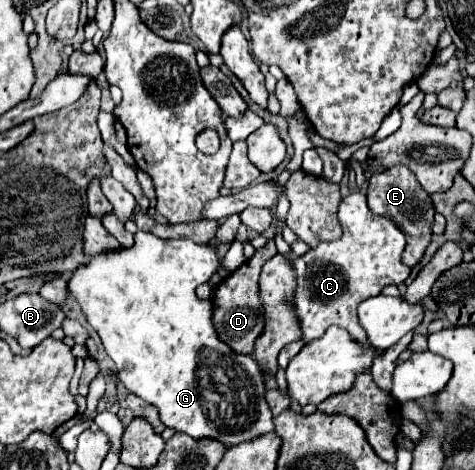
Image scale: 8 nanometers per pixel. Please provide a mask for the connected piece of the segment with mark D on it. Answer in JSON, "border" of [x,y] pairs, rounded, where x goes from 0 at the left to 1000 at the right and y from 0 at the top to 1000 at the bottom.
{"border":[[[566,509],[558,526],[537,530],[537,543],[516,555],[499,577],[491,577],[482,589],[474,589],[448,623],[448,696],[461,713],[461,721],[469,730],[478,730],[491,747],[512,751],[512,755],[528,755],[528,738],[537,730],[537,721],[549,713],[554,704],[554,653],[545,645],[545,628],[541,628],[541,594],[549,581],[549,568],[562,551],[571,551],[571,543],[583,538],[579,513]]]}

